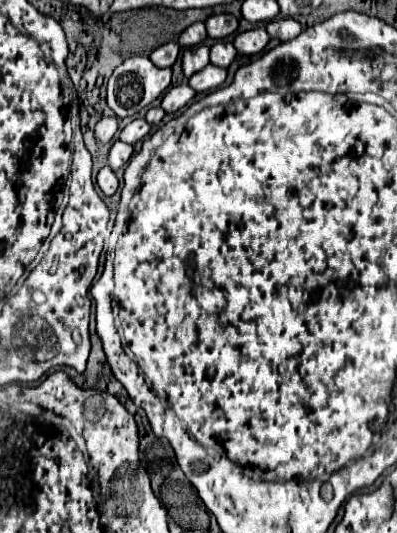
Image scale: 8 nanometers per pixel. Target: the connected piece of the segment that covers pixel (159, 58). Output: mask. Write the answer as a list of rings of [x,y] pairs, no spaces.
[[[167,43],[167,45],[161,45],[157,47],[149,59],[153,61],[153,65],[157,67],[173,67],[173,63],[177,61],[177,55],[179,55],[179,45],[177,43]]]

